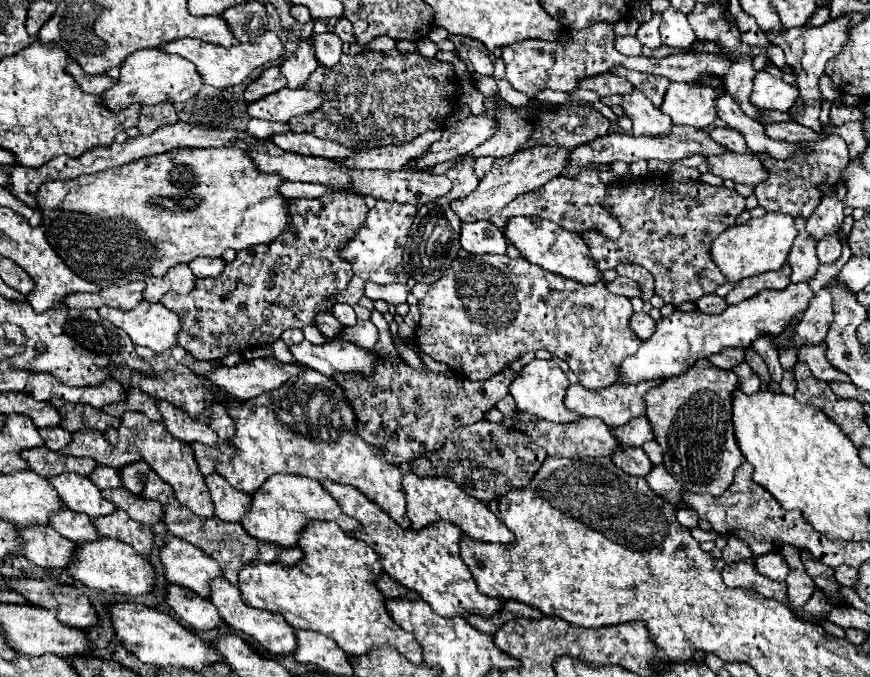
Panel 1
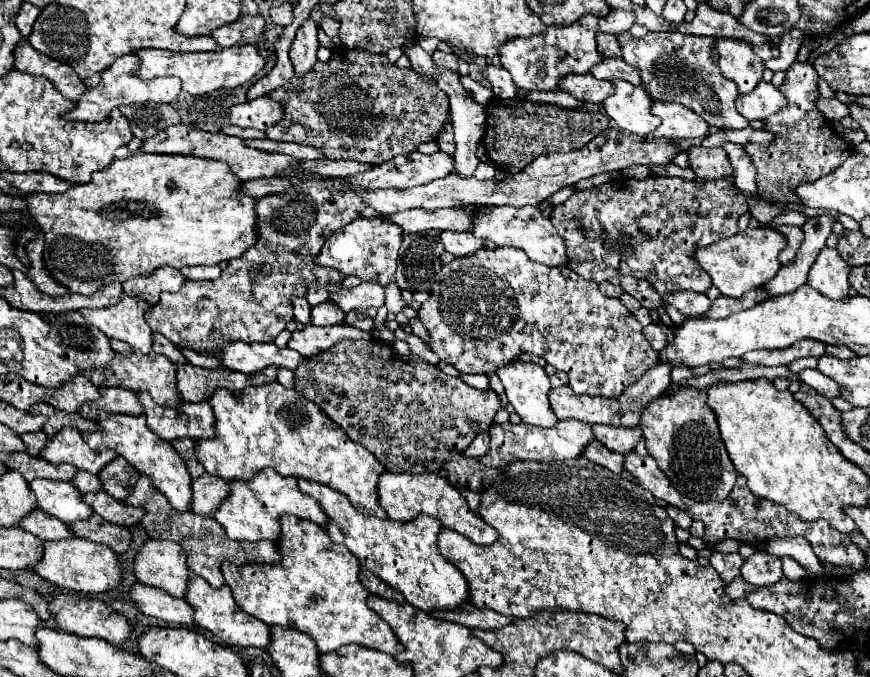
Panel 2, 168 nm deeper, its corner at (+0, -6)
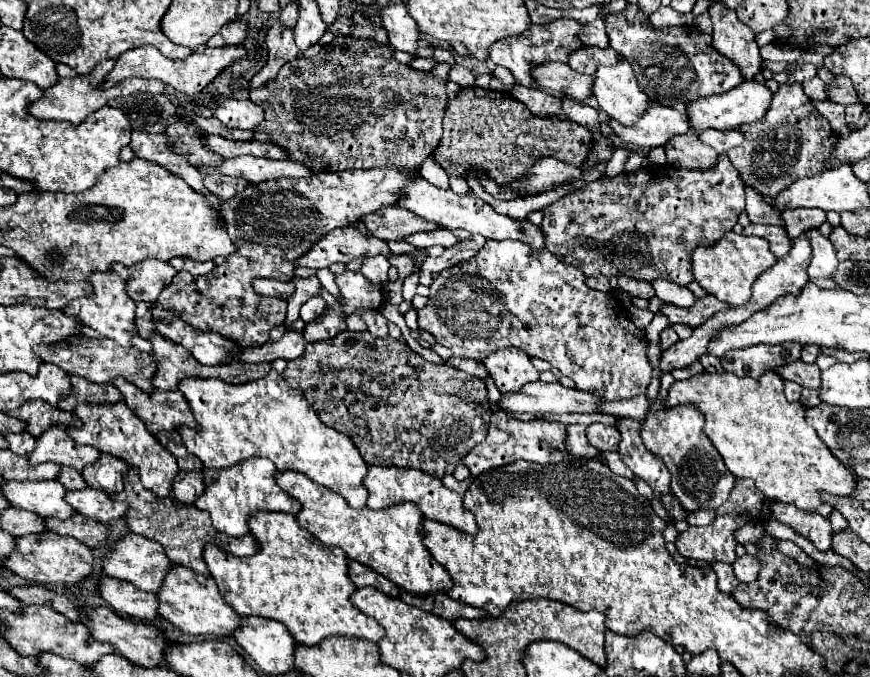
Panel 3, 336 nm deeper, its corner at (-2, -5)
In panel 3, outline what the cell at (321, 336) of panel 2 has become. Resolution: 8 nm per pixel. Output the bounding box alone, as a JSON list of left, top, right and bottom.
[238,331,308,363]

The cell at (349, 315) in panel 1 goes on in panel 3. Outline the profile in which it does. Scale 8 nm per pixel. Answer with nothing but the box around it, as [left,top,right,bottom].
[300,295,326,323]

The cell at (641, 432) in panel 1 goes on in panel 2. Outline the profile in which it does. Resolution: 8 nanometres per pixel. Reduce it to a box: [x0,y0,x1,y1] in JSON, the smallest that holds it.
[592,424,642,454]

